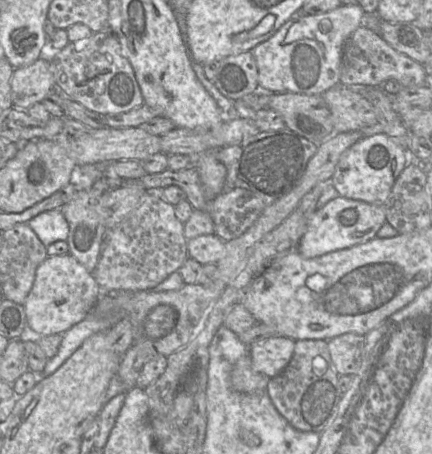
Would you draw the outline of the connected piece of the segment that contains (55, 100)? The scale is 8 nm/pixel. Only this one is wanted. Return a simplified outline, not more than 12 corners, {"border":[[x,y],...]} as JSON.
{"border":[[57,87],[41,102],[52,117],[72,118],[93,129],[104,115],[86,109]]}

